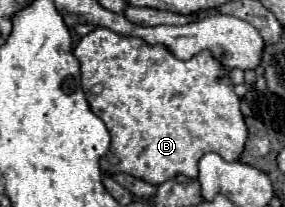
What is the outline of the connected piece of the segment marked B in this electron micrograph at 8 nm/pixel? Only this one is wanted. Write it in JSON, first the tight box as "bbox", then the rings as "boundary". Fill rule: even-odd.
{"bbox":[73,28,247,184],"boundary":[[[95,28],[81,38],[73,54],[81,64],[81,88],[87,102],[93,114],[105,122],[111,134],[111,152],[119,160],[117,164],[101,162],[103,172],[125,172],[151,184],[163,184],[177,174],[197,178],[197,162],[207,152],[215,152],[227,162],[239,160],[247,142],[239,96],[209,50],[199,52],[191,60],[177,60],[165,46],[149,46],[139,38],[119,36],[109,28]]]}

